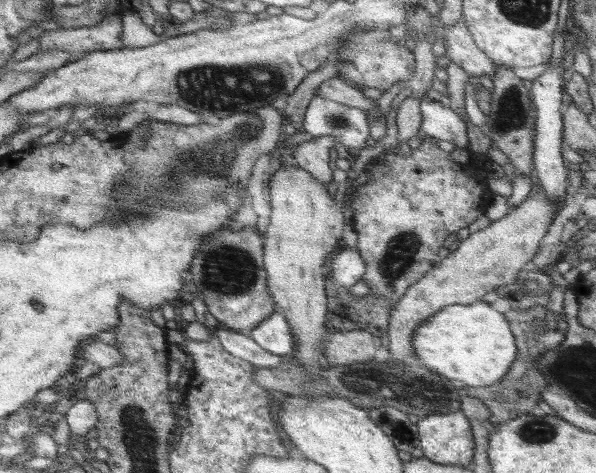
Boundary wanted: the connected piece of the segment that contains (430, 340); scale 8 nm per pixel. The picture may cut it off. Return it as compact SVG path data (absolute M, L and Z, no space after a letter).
M482 300L468 306L453 304L450 307L444 307L438 314L420 324L412 338L412 345L415 349L415 358L421 360L422 365L448 380L458 380L456 383L476 388L489 387L494 382L498 382L512 366L518 352L506 318Z

